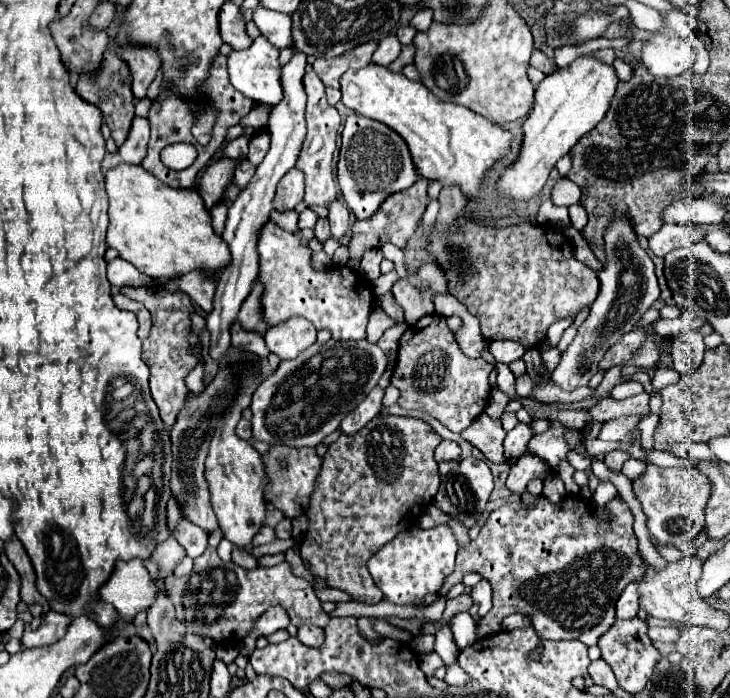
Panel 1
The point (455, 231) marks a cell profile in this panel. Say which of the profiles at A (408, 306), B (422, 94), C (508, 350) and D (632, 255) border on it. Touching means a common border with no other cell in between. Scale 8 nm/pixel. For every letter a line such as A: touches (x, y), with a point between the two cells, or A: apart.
A: touches (444, 273)
B: touches (459, 187)
C: touches (510, 340)
D: touches (599, 288)

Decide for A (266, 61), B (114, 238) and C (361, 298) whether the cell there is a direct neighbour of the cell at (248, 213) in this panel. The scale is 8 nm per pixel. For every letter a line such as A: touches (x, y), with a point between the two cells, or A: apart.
A: touches (281, 87)
B: touches (229, 251)
C: touches (257, 247)

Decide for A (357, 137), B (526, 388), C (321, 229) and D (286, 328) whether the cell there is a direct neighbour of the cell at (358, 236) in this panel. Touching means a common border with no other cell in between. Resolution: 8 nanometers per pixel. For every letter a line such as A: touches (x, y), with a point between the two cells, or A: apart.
A: touches (386, 200)
B: apart
C: apart
D: apart

